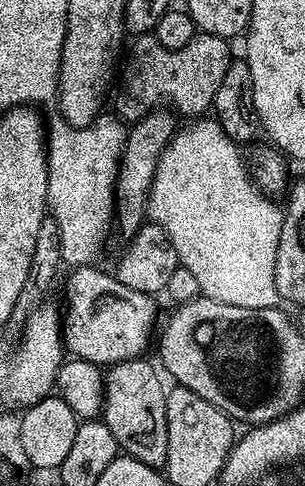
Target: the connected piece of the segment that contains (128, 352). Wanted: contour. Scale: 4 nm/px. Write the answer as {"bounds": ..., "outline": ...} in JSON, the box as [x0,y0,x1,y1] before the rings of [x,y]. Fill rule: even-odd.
{"bounds":[62,264,156,367],"outline":[[[95,264],[82,265],[71,270],[68,277],[68,313],[62,317],[62,336],[67,352],[73,358],[89,361],[92,365],[111,367],[119,361],[135,361],[145,356],[144,348],[156,325],[156,301],[151,293],[130,291],[111,272],[103,273]]]}

